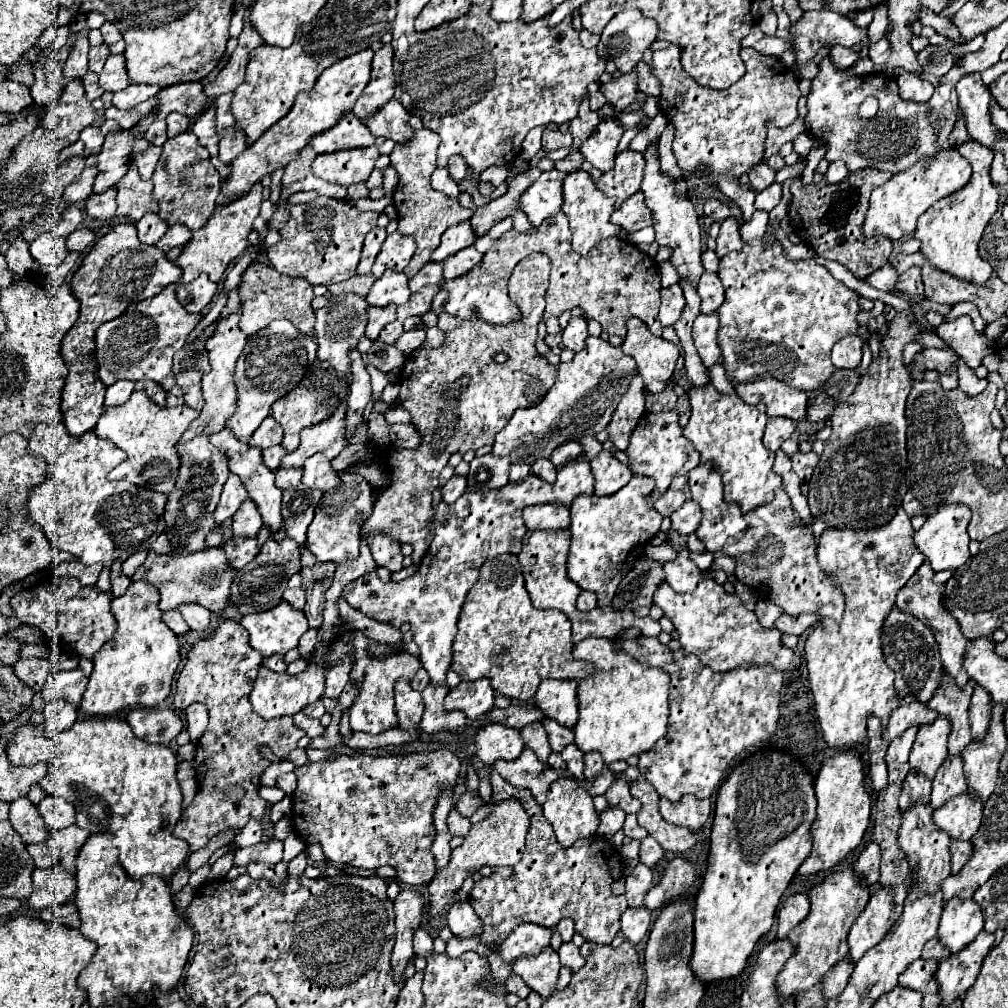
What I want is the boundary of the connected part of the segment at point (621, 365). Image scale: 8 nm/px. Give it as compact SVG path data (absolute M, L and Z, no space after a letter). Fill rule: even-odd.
M588 337L586 349L578 351L570 363L560 363L556 383L548 395L536 407L514 411L506 427L496 435L492 455L508 455L512 463L532 463L540 457L550 457L550 453L566 441L596 435L608 425L634 373L634 359L624 355L620 347L610 345L602 337Z

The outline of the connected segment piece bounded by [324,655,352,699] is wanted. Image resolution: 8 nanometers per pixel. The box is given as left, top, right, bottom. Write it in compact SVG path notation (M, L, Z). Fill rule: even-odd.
M346 655L338 667L334 667L328 675L326 675L326 689L324 689L324 697L330 699L338 699L344 685L348 683L348 673L350 673L350 665L352 665L352 657Z

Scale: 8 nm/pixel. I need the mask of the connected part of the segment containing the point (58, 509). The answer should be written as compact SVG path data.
M40 423L30 441L28 441L28 453L46 459L50 465L50 473L44 483L32 487L28 491L28 511L30 517L44 529L50 543L58 547L60 551L72 553L80 563L94 565L94 563L106 563L114 559L126 559L138 551L146 551L150 543L156 541L156 537L164 531L162 513L166 495L156 491L146 491L142 487L136 487L132 483L124 481L108 481L106 475L116 467L116 463L122 463L126 459L126 453L118 449L114 443L96 437L92 431L72 437L68 435L64 423Z

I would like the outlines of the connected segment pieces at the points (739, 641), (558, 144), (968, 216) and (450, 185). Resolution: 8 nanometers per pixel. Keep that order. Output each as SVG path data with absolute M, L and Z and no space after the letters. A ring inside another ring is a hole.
M704 575L698 587L690 593L676 593L668 583L658 585L654 593L654 605L658 605L674 623L680 635L682 651L696 655L700 663L712 671L728 673L744 663L788 671L792 665L794 651L782 647L782 633L778 629L764 629L758 623L756 613L748 611L736 595L726 593L724 587L712 579L712 575Z
M545 130L542 133L541 144L544 151L568 148L570 147L570 143L572 143L572 135L568 131Z
M964 141L960 147L956 147L972 165L972 179L968 185L944 199L940 199L936 205L932 205L920 219L914 237L922 243L920 253L926 257L926 261L944 271L952 273L952 277L962 277L962 281L972 281L974 285L984 285L988 281L992 267L978 255L978 241L982 237L984 227L988 225L990 217L996 213L998 207L998 187L990 181L990 163L994 153L980 145L978 141Z
M436 169L436 171L432 173L432 187L434 187L436 191L446 193L450 199L458 199L458 195L460 195L460 189L458 189L458 185L450 179L448 169Z

